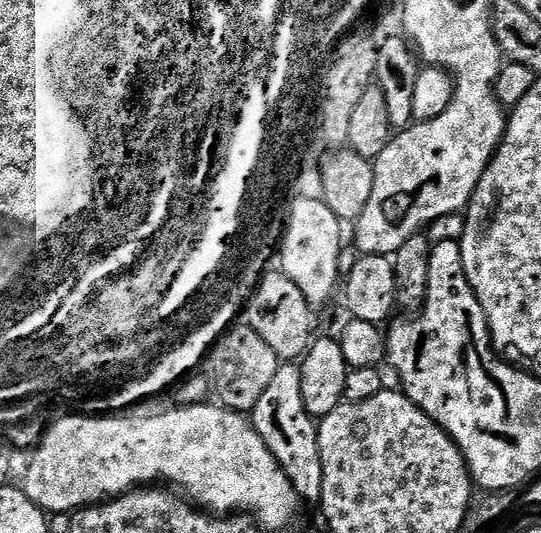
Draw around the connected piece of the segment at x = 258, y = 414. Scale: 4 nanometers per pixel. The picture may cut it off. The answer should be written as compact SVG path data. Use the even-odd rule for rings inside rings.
M293 365L278 366L275 377L262 391L251 412L253 429L277 460L298 496L316 500L321 494L321 458L317 452L314 416L307 413L301 396L301 377Z

